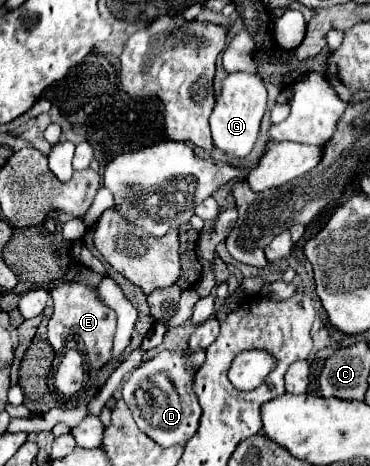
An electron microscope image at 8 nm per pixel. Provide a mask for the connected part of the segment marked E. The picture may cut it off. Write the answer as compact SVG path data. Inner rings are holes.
M59 284L51 290L53 298L53 316L47 324L47 340L51 342L55 352L63 352L67 346L77 344L73 348L79 348L83 356L87 358L91 368L101 368L109 362L109 352L113 346L113 334L117 326L117 314L109 306L105 306L97 292L85 284Z

